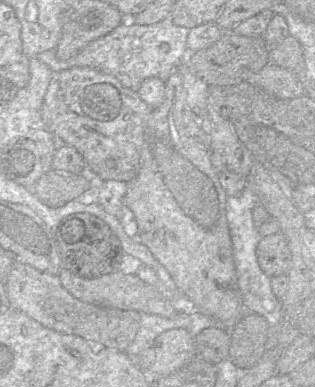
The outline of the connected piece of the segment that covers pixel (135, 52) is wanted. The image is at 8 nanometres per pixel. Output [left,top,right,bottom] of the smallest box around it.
[37,17,190,92]

